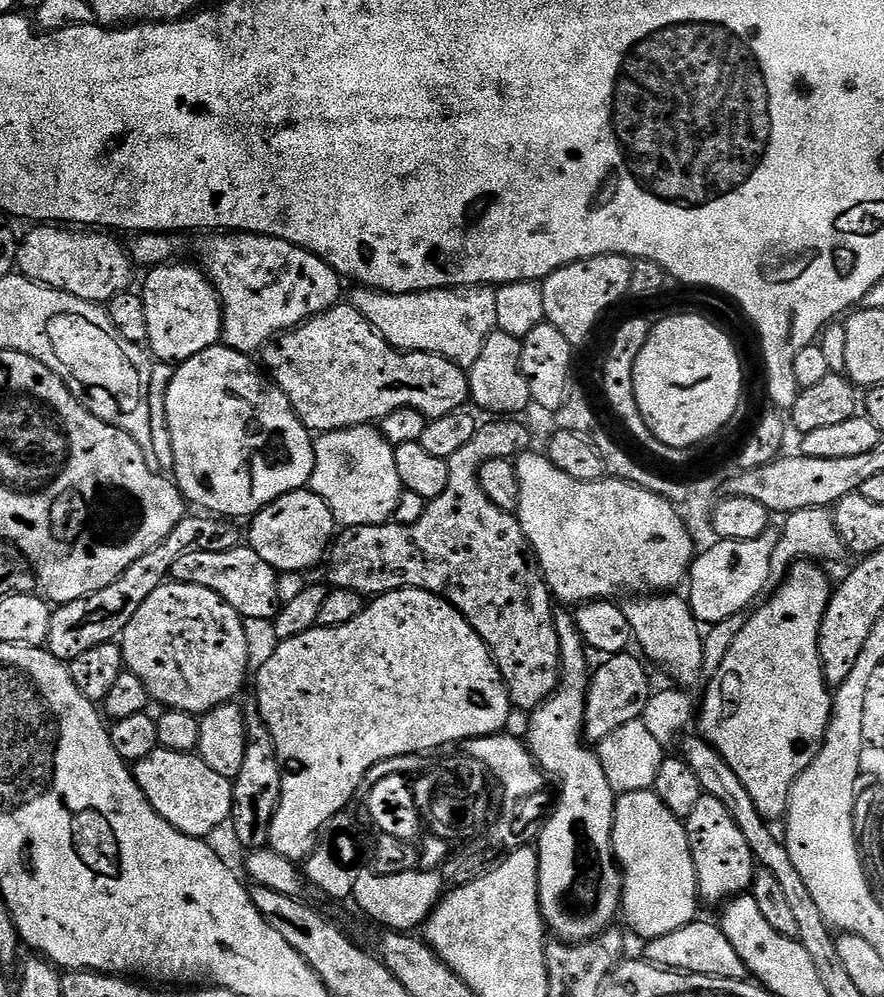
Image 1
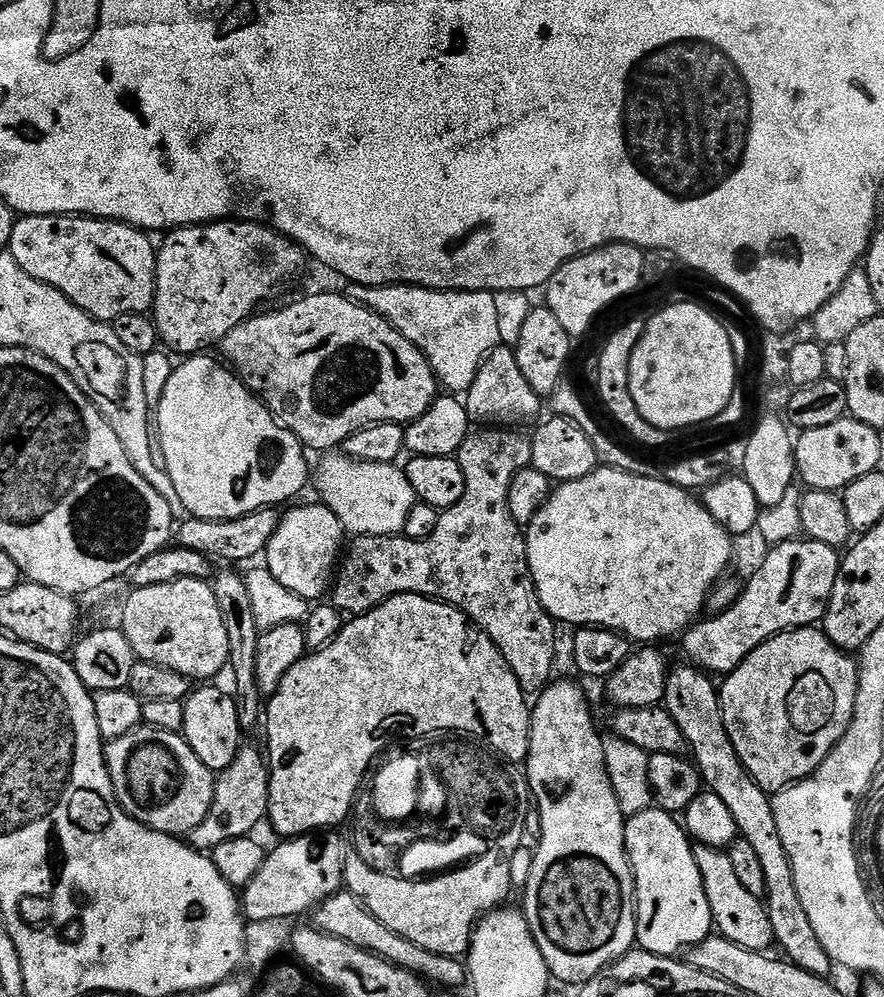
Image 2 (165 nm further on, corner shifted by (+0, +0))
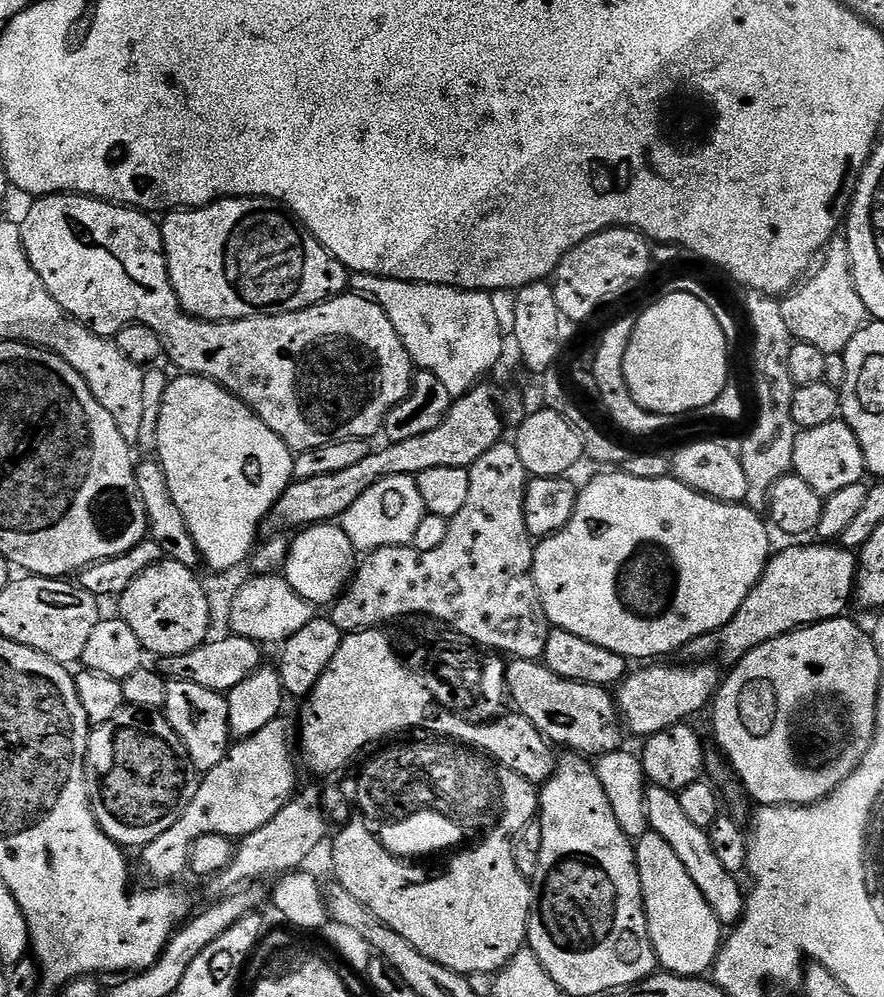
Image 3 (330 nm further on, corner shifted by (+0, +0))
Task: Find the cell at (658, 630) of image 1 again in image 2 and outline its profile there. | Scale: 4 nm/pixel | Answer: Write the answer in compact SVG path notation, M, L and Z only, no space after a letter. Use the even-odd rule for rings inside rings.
M687 662L681 664L681 668L673 667L669 671L662 704L682 730L687 751L700 772L707 791L718 794L718 798L726 802L730 814L734 814L740 836L752 847L754 854L758 854L764 875L762 896L766 901L775 943L778 948L780 944L781 950L785 952L781 953L802 970L815 976L831 977L834 965L830 954L826 954L826 946L818 942L818 934L814 934L814 926L810 926L810 917L802 906L802 898L798 896L792 863L786 854L786 846L782 846L778 822L774 822L772 796L760 788L758 782L754 782L754 778L738 758L734 742L730 742L730 734L724 725L724 710L720 706L720 694L717 685L712 685L713 677Z

